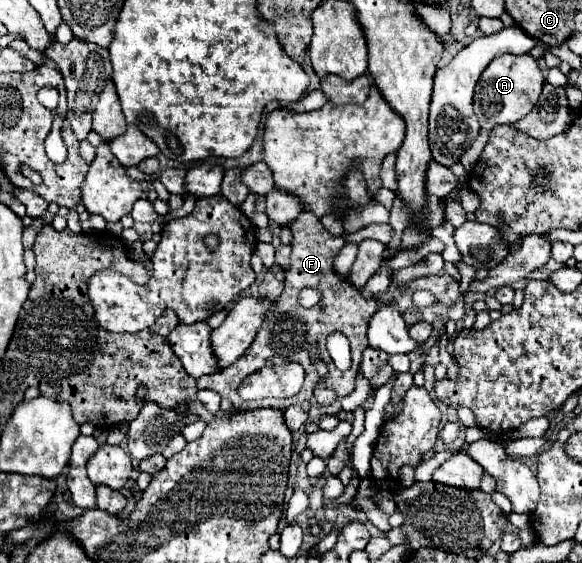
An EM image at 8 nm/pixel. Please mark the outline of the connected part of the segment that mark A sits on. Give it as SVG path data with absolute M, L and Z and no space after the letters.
M503 54L483 70L477 88L475 88L475 116L481 124L481 138L489 138L489 132L497 124L515 124L517 120L525 118L533 106L539 100L541 88L545 84L543 72L539 70L537 62L527 54L527 56L513 56L513 54Z

